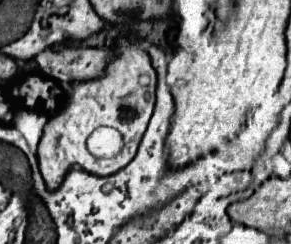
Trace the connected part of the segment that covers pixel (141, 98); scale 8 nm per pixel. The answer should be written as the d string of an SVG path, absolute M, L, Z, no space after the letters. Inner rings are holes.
M121 36L117 38L113 46L113 56L109 64L105 66L103 74L95 80L87 82L73 82L71 92L65 96L65 102L49 116L43 136L37 146L37 158L39 158L39 168L43 174L43 180L47 182L47 188L55 190L67 170L73 168L73 164L79 164L83 170L95 176L109 176L127 166L135 152L137 146L145 134L145 128L149 124L149 118L153 114L155 106L155 88L157 88L157 72L151 64L149 54L141 48L141 38L139 36ZM129 108L135 112L135 118L125 120L121 118L121 110ZM99 126L113 126L123 134L123 150L119 156L109 158L109 160L99 160L93 158L87 148L85 140L87 136L99 128Z

